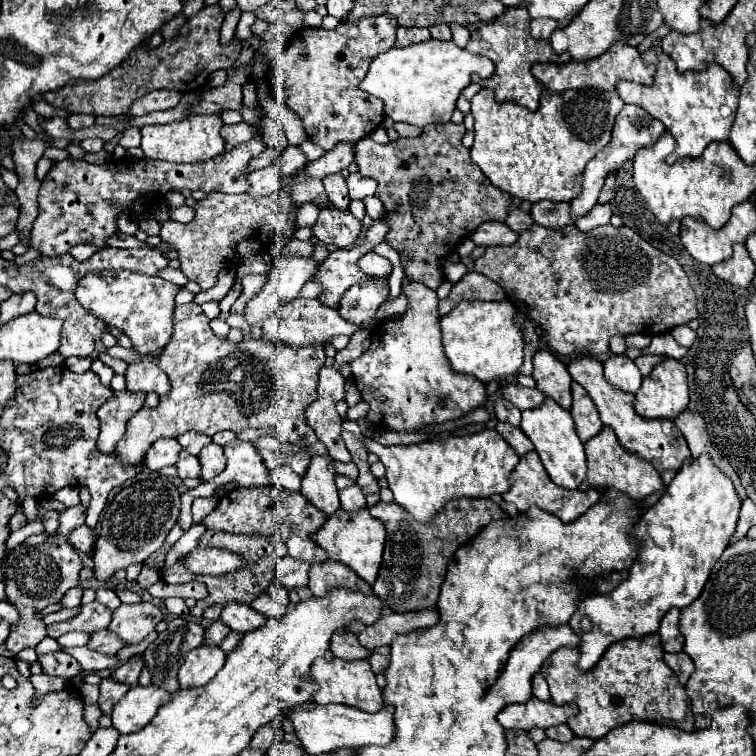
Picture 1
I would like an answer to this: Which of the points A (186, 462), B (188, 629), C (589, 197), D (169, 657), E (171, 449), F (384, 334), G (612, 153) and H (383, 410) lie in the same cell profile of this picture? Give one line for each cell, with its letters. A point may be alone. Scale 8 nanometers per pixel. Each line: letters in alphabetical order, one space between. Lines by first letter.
A
B D
C G
E
F H

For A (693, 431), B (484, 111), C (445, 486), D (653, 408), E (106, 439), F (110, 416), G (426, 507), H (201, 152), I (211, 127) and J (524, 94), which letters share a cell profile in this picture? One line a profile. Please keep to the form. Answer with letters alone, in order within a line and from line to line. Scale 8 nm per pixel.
A
B
C G
D
E F
H I
J

